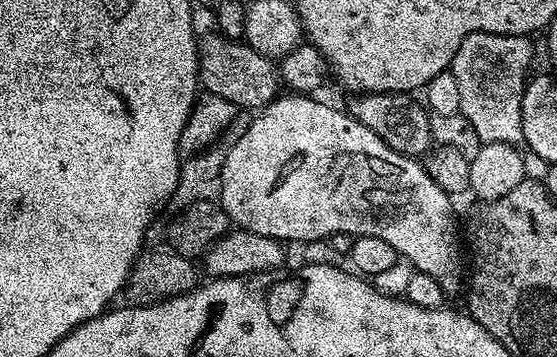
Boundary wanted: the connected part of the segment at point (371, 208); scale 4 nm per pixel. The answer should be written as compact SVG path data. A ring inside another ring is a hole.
M288 92L285 95L285 98L283 96L273 98L267 106L257 113L260 115L256 119L253 117L249 121L246 136L236 138L233 141L234 144L231 143L228 146L228 154L224 157L224 167L220 177L218 204L226 212L229 223L242 230L258 232L258 236L270 236L281 244L288 244L288 241L316 242L319 238L330 237L331 234L352 234L351 236L356 238L378 236L378 240L386 240L386 244L390 244L390 248L394 248L403 261L411 262L413 271L421 270L434 276L434 280L438 280L442 284L445 292L452 292L459 282L461 285L462 278L459 278L460 250L456 247L456 218L452 215L453 199L442 188L438 188L438 184L434 184L434 180L430 180L423 165L415 157L391 150L377 134L370 132L370 128L366 128L343 109L340 111L335 110L332 106L323 106L322 103L315 102L317 99L312 96L295 92Z

